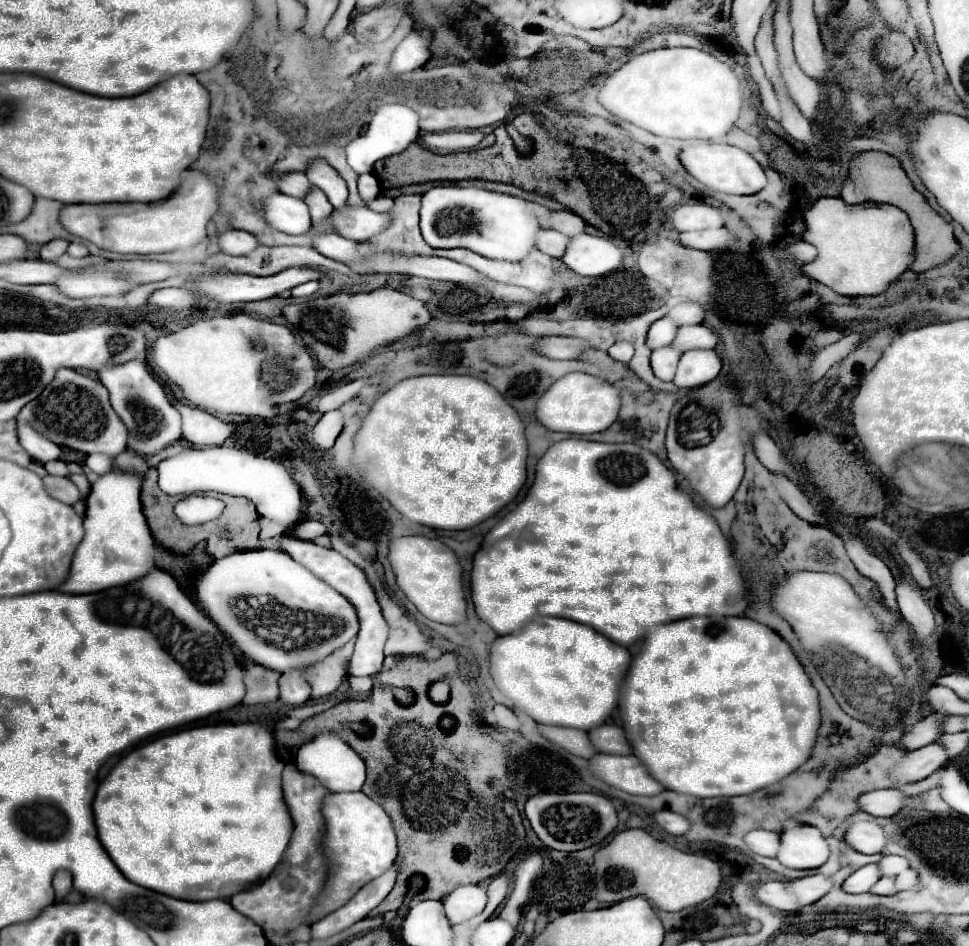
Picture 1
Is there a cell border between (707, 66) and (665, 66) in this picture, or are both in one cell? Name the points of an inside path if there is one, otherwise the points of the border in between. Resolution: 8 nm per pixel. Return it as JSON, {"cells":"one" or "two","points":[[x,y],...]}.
{"cells":"one","points":[[686,69]]}

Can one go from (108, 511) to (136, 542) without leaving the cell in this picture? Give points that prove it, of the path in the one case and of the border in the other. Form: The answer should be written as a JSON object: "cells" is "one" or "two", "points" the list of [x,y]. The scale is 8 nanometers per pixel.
{"cells":"one","points":[[142,541]]}

